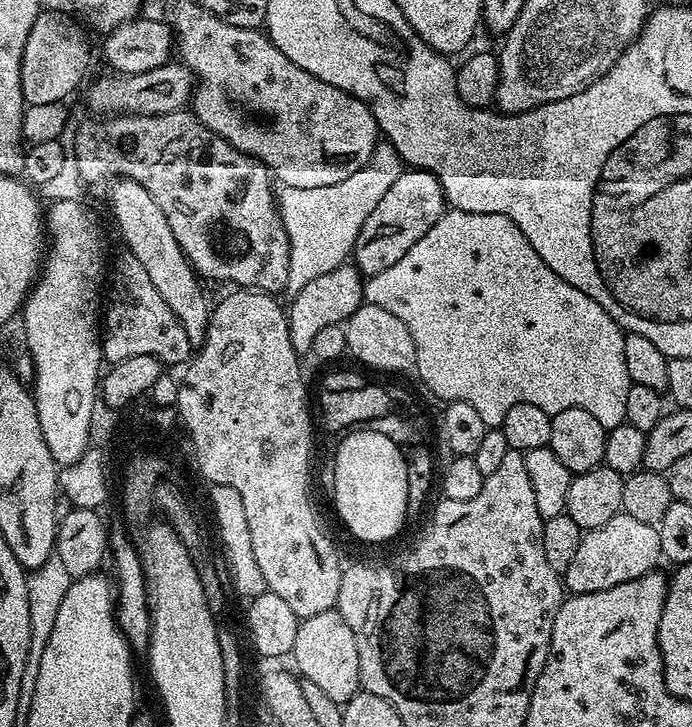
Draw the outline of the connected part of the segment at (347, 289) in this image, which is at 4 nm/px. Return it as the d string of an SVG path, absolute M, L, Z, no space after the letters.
M352 262L339 264L330 274L322 274L322 278L314 278L314 282L302 286L291 299L292 305L289 303L286 308L290 342L298 354L311 353L314 337L323 327L343 325L365 303L362 273Z

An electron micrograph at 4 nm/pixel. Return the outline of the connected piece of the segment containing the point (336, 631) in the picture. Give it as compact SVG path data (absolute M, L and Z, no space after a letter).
M338 610L314 614L301 620L298 638L294 638L290 656L291 659L296 659L295 671L303 679L314 682L314 686L321 688L329 698L347 702L351 696L361 691L358 642L354 642L354 634Z

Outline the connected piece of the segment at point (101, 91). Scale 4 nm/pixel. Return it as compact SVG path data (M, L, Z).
M169 62L154 70L146 70L146 74L107 75L98 77L88 88L88 108L92 111L89 113L100 118L107 118L113 114L129 116L170 114L183 109L189 103L194 91L192 71L179 62Z

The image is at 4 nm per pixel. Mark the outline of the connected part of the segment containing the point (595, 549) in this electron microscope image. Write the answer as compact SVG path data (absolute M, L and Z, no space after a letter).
M622 510L617 516L610 518L610 522L587 529L581 535L578 551L562 574L562 583L572 594L610 590L614 586L622 586L622 582L642 578L653 571L659 565L656 563L661 563L661 560L659 527L638 522L638 518L630 518Z

